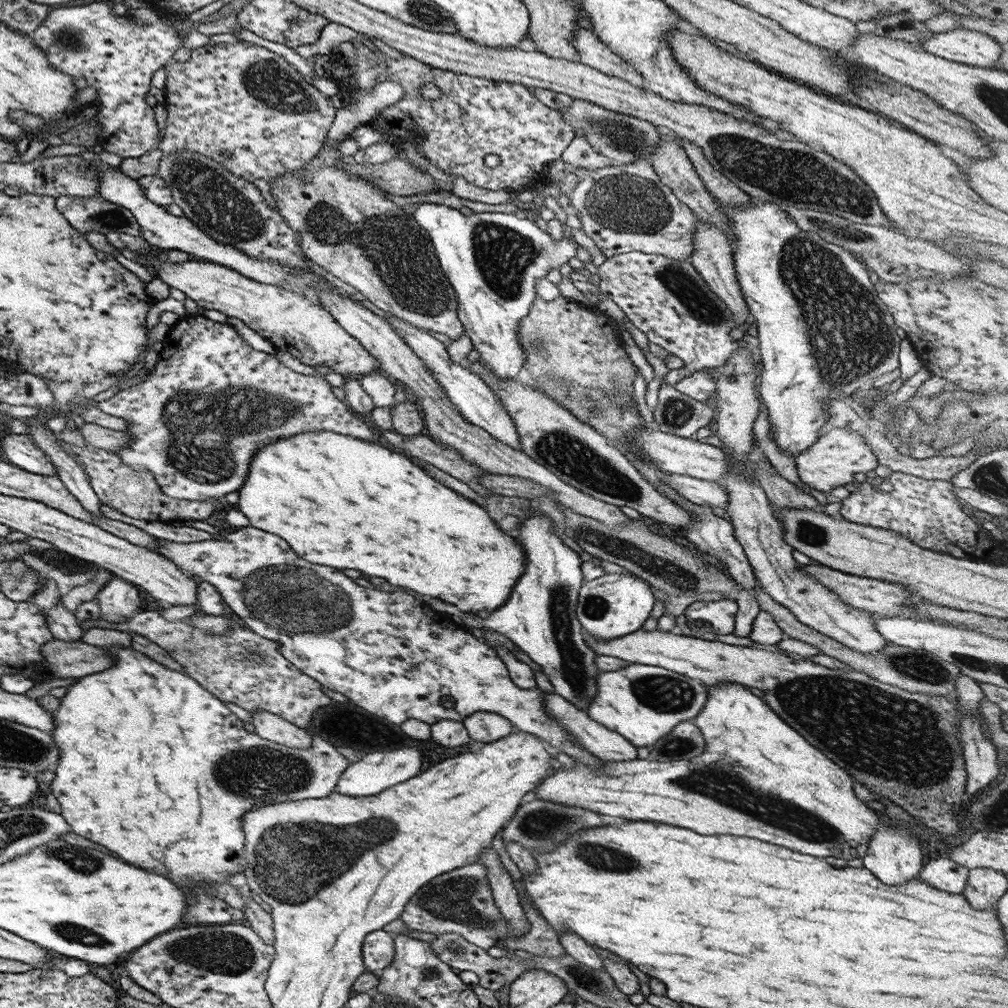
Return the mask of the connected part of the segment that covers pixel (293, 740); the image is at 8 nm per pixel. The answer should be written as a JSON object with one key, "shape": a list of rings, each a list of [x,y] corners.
{"shape":[[[262,709],[250,711],[253,718],[255,734],[258,736],[295,749],[308,749],[312,745],[313,737],[306,730],[296,727],[284,718]]]}

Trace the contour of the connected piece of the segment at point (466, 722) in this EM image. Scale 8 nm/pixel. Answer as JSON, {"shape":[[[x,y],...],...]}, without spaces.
{"shape":[[[484,710],[466,716],[462,722],[470,738],[482,742],[482,744],[496,742],[514,732],[512,722],[506,719],[504,715]]]}

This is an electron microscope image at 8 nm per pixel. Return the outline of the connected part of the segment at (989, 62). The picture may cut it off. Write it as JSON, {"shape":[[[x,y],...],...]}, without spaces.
{"shape":[[[964,28],[950,32],[935,33],[930,40],[922,41],[923,44],[920,47],[929,54],[965,65],[992,69],[1001,58],[1000,46],[990,36],[980,32],[965,30]]]}

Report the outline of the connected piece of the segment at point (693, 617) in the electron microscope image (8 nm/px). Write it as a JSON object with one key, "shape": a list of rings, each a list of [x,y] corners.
{"shape":[[[721,599],[719,601],[696,601],[685,610],[686,618],[694,629],[707,629],[716,634],[733,634],[735,627],[735,616],[739,606],[734,599]]]}

